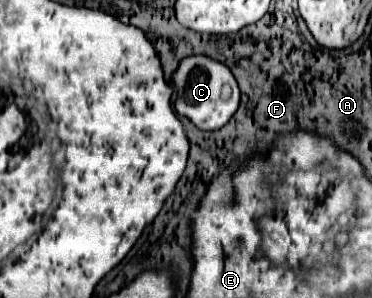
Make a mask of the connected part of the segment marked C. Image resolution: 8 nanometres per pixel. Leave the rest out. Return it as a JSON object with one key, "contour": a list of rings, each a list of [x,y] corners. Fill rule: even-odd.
{"contour":[[[192,54],[192,56],[182,58],[170,78],[170,84],[176,90],[174,110],[180,116],[186,116],[200,130],[220,130],[232,118],[240,102],[240,90],[228,66],[204,54]],[[224,88],[230,88],[230,98],[222,98]]]}

